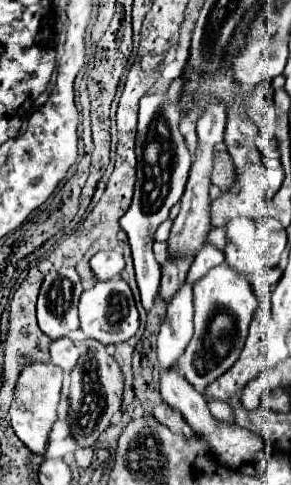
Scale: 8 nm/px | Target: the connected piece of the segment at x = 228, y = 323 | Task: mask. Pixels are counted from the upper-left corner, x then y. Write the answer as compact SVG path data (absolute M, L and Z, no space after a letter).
M226 263L214 267L212 271L208 271L208 275L204 275L204 279L200 279L200 283L196 283L194 337L178 363L178 371L196 391L204 391L206 385L210 385L214 379L218 379L226 369L230 369L236 363L244 347L248 325L252 321L256 307L258 303L256 297L252 295L250 283L242 275L232 271Z

